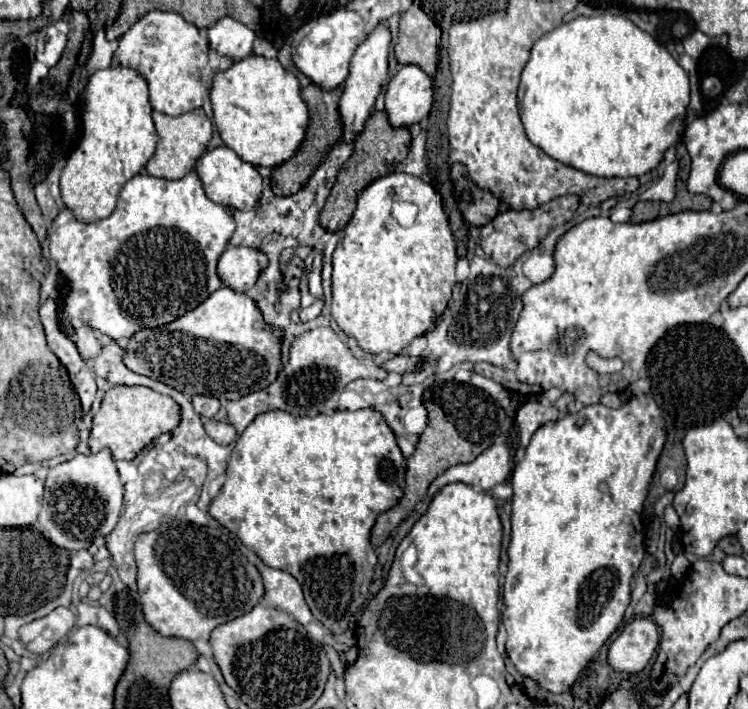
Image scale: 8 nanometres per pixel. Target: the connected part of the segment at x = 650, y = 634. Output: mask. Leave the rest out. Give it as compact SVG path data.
M636 617L624 625L608 649L608 665L614 671L642 671L658 645L656 625L646 617Z

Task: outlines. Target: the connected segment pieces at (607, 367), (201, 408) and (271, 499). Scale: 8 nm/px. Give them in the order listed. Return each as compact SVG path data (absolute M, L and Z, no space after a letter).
M588 351L586 355L586 361L590 363L590 367L598 373L616 373L622 369L622 361L618 357L612 357L612 359L604 359L592 351Z
M196 395L192 399L192 405L194 405L194 411L198 415L208 417L208 419L212 419L220 409L220 401L216 397L206 397L206 395Z
M280 409L260 413L236 439L226 481L208 513L236 533L266 565L294 575L312 609L312 615L334 635L348 629L350 617L366 603L368 595L368 547L370 581L376 567L376 553L370 543L370 531L376 517L398 503L404 495L406 459L400 453L394 431L376 409L334 411L332 415L292 417Z

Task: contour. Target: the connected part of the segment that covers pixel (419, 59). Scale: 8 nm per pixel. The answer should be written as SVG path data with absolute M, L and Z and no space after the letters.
M412 5L400 19L400 33L396 43L396 57L400 63L416 63L428 75L434 75L438 65L440 27L416 5Z

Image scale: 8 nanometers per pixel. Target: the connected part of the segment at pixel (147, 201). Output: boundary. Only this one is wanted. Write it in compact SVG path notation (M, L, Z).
M144 171L134 175L122 187L114 213L100 221L82 223L70 209L62 209L52 221L50 255L70 287L62 311L72 315L70 322L74 333L70 338L81 357L87 360L98 355L91 352L93 330L104 331L116 341L130 339L140 329L154 329L172 323L220 289L222 281L216 273L216 263L228 247L234 229L236 223L232 221L230 209L206 197L196 171L190 171L186 177L176 181L158 179Z

